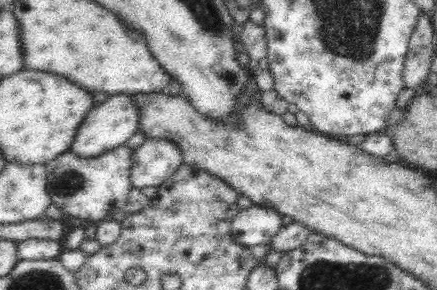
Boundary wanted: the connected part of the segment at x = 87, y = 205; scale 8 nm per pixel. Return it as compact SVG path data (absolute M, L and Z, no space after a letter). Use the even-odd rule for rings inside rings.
M124 145L91 158L82 158L70 151L61 153L45 164L46 189L51 203L62 211L64 217L88 219L93 222L110 218L128 202L128 193L133 188L131 184L132 153L133 149Z

